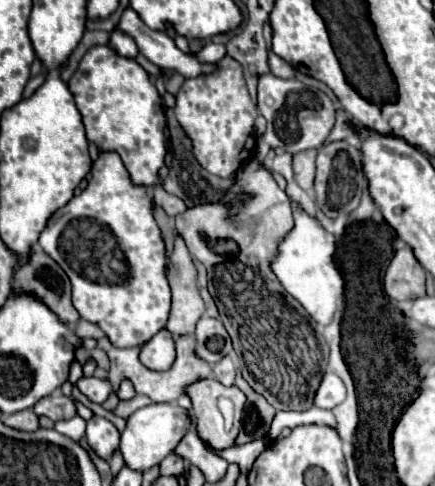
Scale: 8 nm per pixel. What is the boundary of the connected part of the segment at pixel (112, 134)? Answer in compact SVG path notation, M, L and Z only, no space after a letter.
M93 46L87 56L81 58L75 74L69 80L71 94L75 96L77 108L83 116L83 124L87 130L87 140L97 146L99 152L117 152L131 176L135 186L153 188L161 184L159 168L165 164L165 108L163 100L159 100L159 92L149 80L149 74L131 58L123 58L115 54L109 46Z

